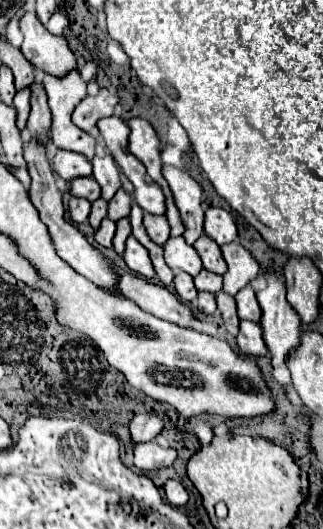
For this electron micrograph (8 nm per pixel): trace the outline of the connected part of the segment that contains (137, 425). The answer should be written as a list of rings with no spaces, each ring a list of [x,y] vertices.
[[[144,412],[144,414],[136,414],[130,422],[130,434],[132,440],[138,442],[148,442],[154,440],[156,434],[160,434],[164,430],[164,420],[154,414],[154,412]]]

